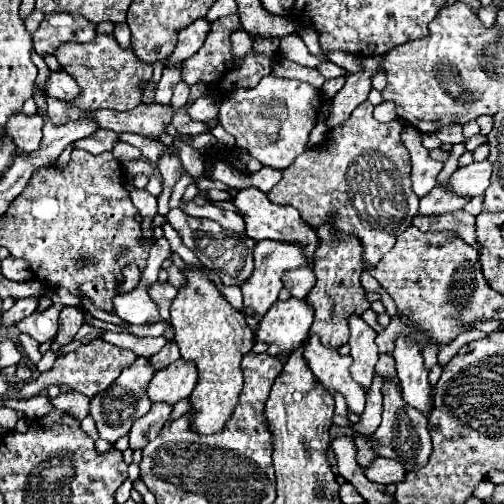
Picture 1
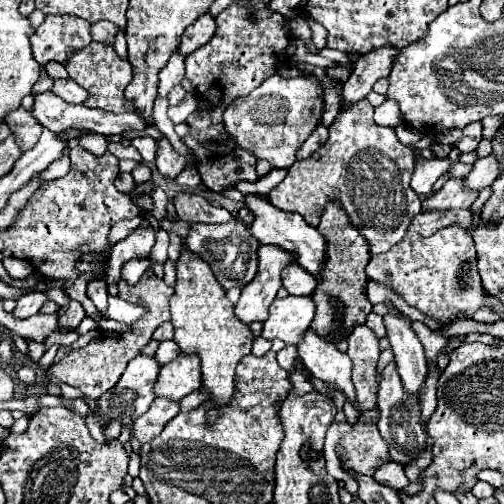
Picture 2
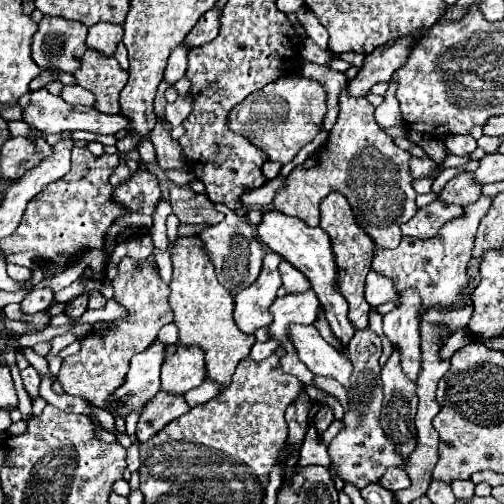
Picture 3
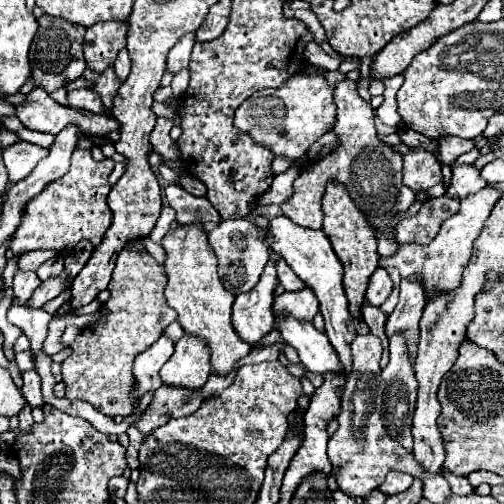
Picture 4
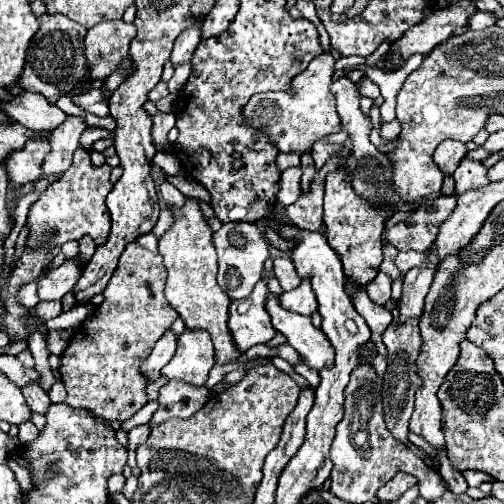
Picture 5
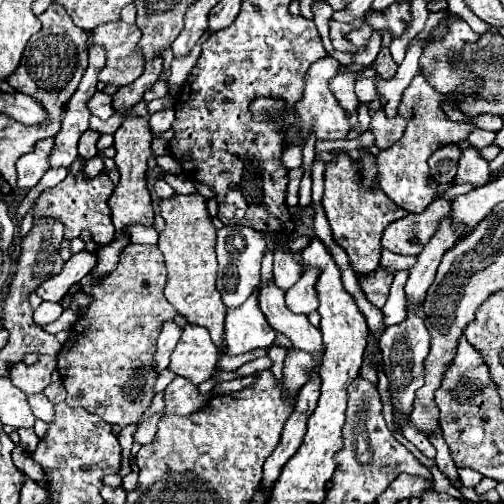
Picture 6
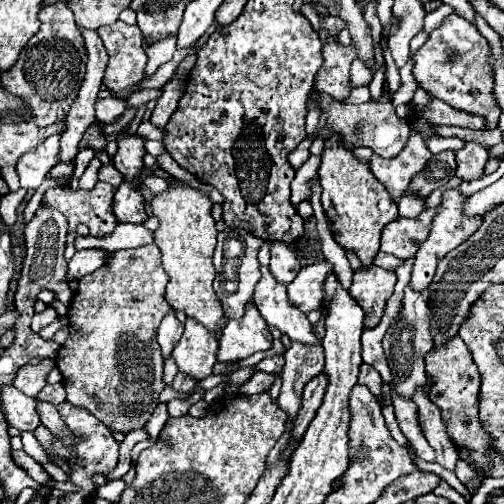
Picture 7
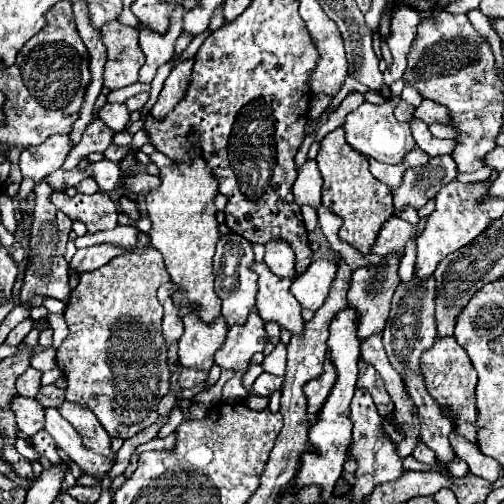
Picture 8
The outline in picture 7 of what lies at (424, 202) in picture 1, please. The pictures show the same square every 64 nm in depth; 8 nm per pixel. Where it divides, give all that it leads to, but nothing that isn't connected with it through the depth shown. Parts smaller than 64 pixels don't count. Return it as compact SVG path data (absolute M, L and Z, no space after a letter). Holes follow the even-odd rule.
M466 142L462 150L456 152L456 176L460 180L478 180L484 176L484 166L488 162L488 148L476 142Z

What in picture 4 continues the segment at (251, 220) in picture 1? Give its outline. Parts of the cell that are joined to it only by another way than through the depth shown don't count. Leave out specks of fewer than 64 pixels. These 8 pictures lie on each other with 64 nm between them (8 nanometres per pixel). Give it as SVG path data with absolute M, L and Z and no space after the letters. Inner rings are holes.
M276 216L268 222L268 230L264 234L264 242L280 256L284 258L290 268L310 286L320 302L320 312L326 322L326 336L330 338L332 346L338 352L340 362L344 364L346 372L350 372L352 356L350 356L350 344L356 334L366 334L368 326L362 320L354 320L348 312L348 300L342 288L342 264L336 258L328 236L322 230L310 230L304 226L298 226L296 222L288 220L286 216Z

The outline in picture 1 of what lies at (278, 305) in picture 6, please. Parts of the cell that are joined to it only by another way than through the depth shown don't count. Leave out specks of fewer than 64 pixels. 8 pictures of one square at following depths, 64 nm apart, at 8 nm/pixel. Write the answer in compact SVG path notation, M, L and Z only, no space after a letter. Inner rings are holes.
M312 336L304 348L304 358L308 360L308 366L312 368L314 376L326 388L334 388L346 398L346 406L350 412L362 414L366 392L350 376L350 356L340 356L334 348L322 346L318 336Z

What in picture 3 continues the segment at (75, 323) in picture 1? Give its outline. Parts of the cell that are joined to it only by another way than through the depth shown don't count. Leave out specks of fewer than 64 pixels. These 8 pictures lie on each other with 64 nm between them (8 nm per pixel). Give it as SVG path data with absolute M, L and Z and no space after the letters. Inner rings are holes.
M84 292L82 296L70 300L64 308L64 314L70 318L80 318L86 312L86 304L88 304L88 292Z

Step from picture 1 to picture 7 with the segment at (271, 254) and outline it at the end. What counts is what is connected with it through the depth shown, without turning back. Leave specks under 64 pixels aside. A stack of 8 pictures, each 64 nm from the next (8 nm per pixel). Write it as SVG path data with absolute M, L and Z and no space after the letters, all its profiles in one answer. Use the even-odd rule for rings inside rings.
M248 304L240 320L228 320L220 334L218 360L242 360L254 352L272 348L272 334L254 304Z

